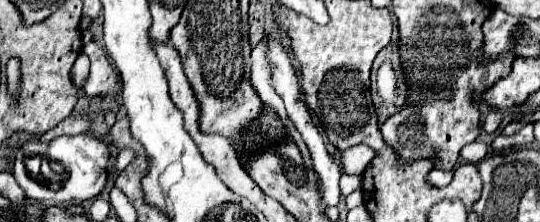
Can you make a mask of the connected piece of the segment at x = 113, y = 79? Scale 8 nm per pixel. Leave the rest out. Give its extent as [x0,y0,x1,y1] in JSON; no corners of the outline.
[82,42,122,96]

